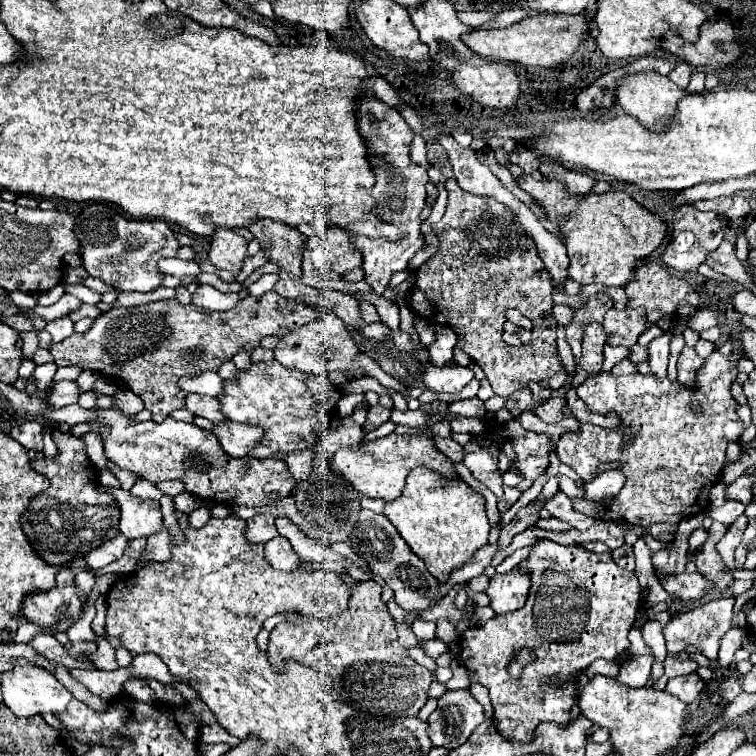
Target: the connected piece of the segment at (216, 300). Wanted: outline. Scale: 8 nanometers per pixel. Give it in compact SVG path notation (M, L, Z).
M199 285L191 303L207 311L227 311L233 307L233 293L221 293L211 285Z

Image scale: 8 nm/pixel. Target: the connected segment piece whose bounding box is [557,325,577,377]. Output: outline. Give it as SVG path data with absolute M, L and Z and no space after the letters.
M561 325L557 327L557 345L559 345L559 357L561 357L563 365L567 367L567 373L573 377L577 363L575 363L575 357L573 357L573 353L571 353L569 343L565 341L565 329L563 329Z

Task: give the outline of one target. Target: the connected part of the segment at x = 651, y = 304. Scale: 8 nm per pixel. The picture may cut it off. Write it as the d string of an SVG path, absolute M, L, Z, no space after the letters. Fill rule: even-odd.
M643 263L637 267L635 271L635 279L625 287L627 293L627 307L635 309L635 307L643 307L645 315L647 315L647 329L653 327L661 317L665 315L675 315L677 307L681 303L689 303L691 307L699 309L703 305L703 301L699 299L697 291L691 287L691 283L687 283L683 277L667 271L663 265L659 263Z

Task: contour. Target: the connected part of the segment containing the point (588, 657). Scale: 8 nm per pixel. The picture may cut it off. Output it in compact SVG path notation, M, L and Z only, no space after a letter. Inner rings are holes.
M539 541L535 543L529 559L521 565L529 569L533 583L525 607L507 615L495 615L491 623L481 627L469 627L459 639L459 659L463 661L469 679L489 689L491 703L495 707L493 721L503 739L531 743L533 731L539 723L549 721L559 723L559 727L567 727L567 723L571 723L577 695L575 681L581 671L585 671L595 659L619 663L629 657L631 643L627 633L641 609L641 585L635 573L621 569L611 559L611 553L597 555L581 545L563 547L553 541ZM521 649L531 649L535 653L535 661L533 665L525 665L519 677L511 677L507 667Z

